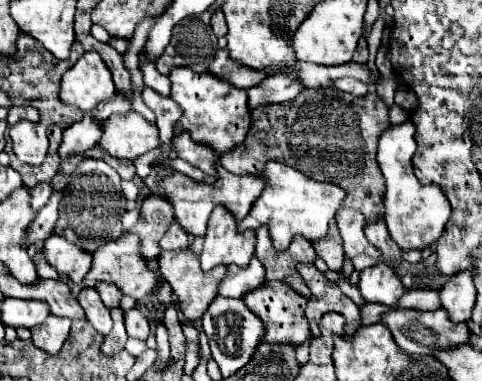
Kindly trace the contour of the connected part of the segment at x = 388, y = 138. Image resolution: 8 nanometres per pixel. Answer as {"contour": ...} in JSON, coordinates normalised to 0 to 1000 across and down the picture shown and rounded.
{"contour":[[[836,320],[807,331],[786,357],[786,388],[782,388],[782,425],[799,462],[799,583],[811,625],[828,640],[832,656],[853,651],[882,651],[898,640],[915,604],[923,598],[923,583],[932,577],[932,530],[923,530],[923,509],[911,488],[873,488],[857,457],[853,415],[861,404],[861,331],[857,320]]]}

